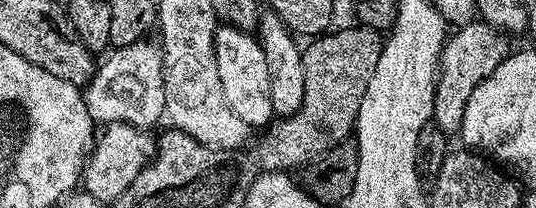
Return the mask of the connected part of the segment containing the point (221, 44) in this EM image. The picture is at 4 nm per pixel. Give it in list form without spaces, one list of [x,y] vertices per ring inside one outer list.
[[[219,26],[215,29],[215,53],[217,74],[221,74],[221,86],[233,114],[237,114],[237,118],[249,126],[270,125],[273,120],[273,102],[269,102],[269,70],[265,66],[265,54],[258,39],[240,28]]]

